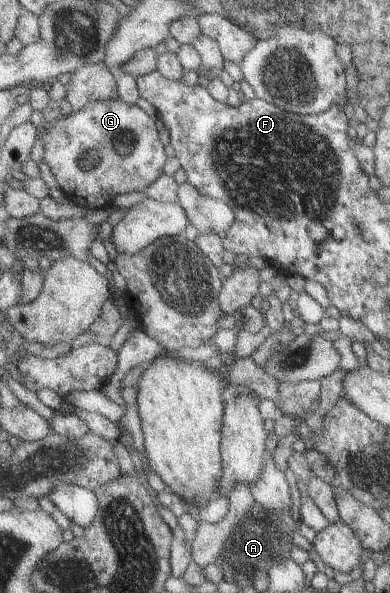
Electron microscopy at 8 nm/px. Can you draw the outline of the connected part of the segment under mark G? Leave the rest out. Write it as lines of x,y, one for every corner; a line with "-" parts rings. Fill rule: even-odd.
123,99
101,100
90,103
80,112
60,117
50,131
43,132
44,159
52,165
53,173
65,191
68,200
84,208
102,209
113,205
115,197
131,191
145,191
152,183
165,175
169,161
167,147
161,141
157,121
139,105

